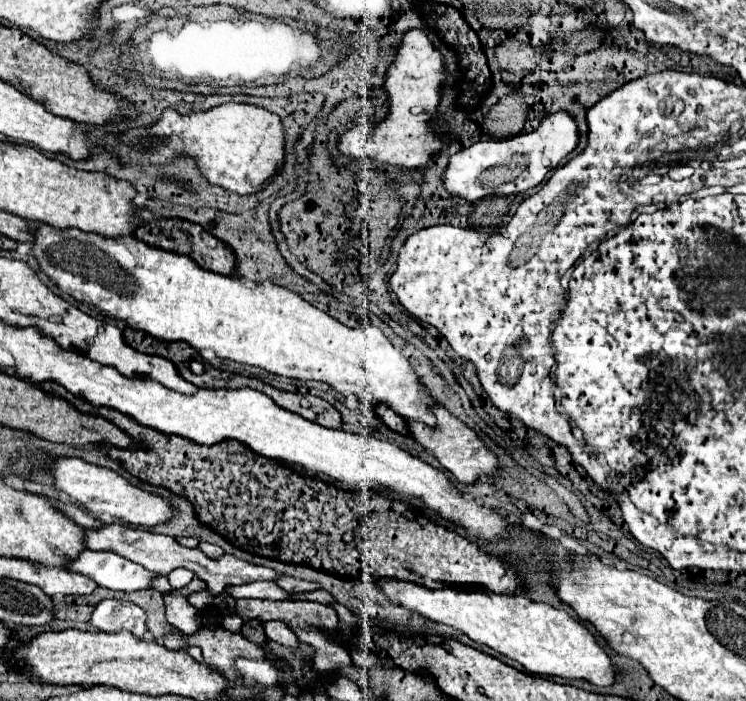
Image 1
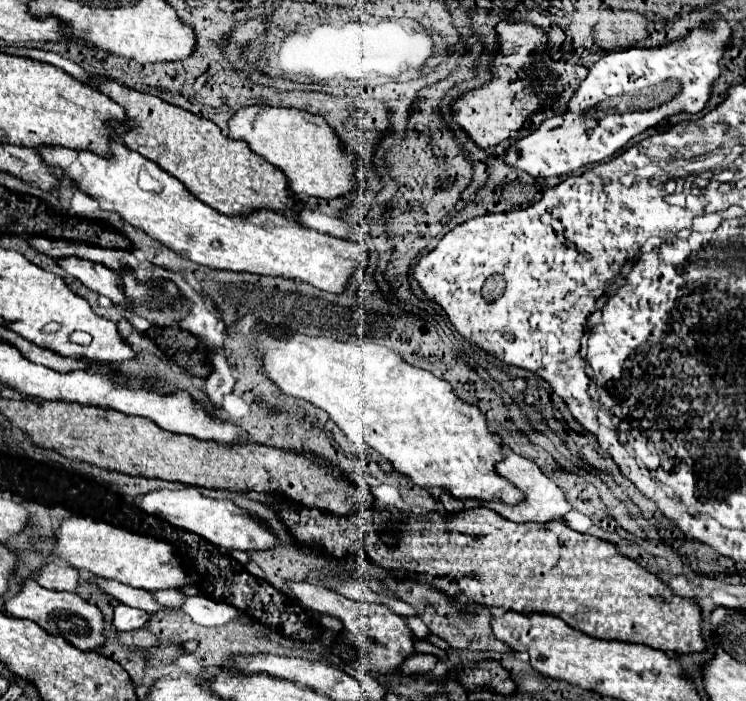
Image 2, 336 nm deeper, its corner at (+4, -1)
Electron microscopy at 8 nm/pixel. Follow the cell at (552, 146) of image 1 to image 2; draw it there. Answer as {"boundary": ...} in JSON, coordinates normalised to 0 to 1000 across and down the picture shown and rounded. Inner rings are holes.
{"boundary":[[[957,26],[954,37],[949,43],[930,40],[922,51],[909,54],[893,66],[885,68],[842,68],[820,77],[810,77],[788,103],[788,111],[780,114],[775,128],[761,146],[761,154],[756,163],[740,165],[729,171],[718,185],[713,185],[708,194],[692,200],[678,220],[673,223],[678,237],[689,243],[708,245],[716,254],[737,254],[737,251],[756,251],[767,248],[769,243],[807,231],[818,225],[826,214],[839,208],[842,200],[847,200],[853,191],[863,188],[871,180],[879,180],[887,168],[895,168],[909,160],[925,160],[936,163],[944,148],[949,146],[954,117],[965,108],[962,86],[968,83],[968,71],[973,63],[979,63],[979,37],[968,26]],[[799,154],[799,157],[796,157]],[[796,157],[791,165],[783,160]]]}

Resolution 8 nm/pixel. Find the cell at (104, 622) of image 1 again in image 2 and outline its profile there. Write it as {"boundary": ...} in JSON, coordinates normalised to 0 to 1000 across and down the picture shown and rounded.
{"boundary":[[[158,862],[158,864],[153,867],[153,884],[150,884],[150,887],[153,887],[155,899],[169,902],[169,899],[193,896],[196,887],[198,887],[198,882],[201,882],[201,876],[185,870],[185,867],[174,867],[174,864],[169,864],[169,862]]]}

